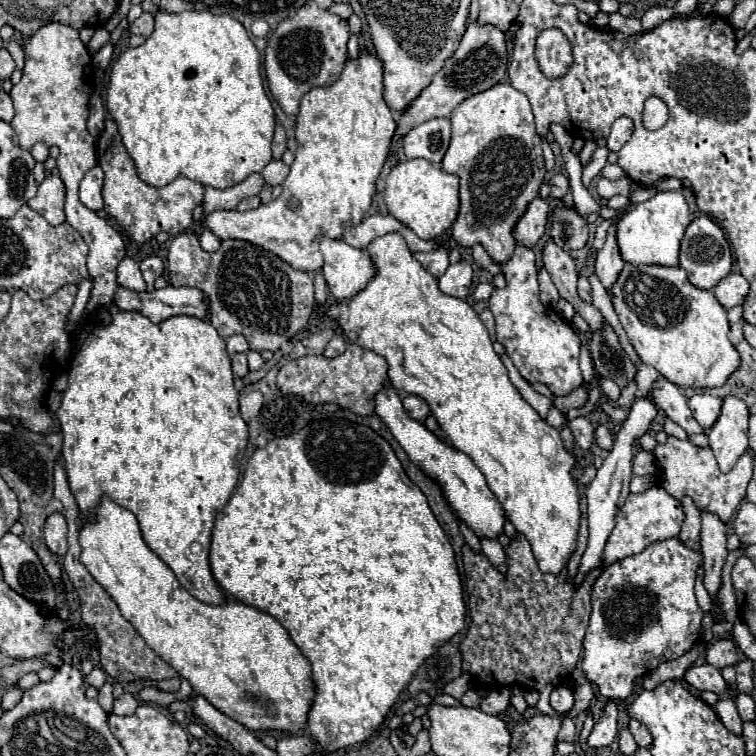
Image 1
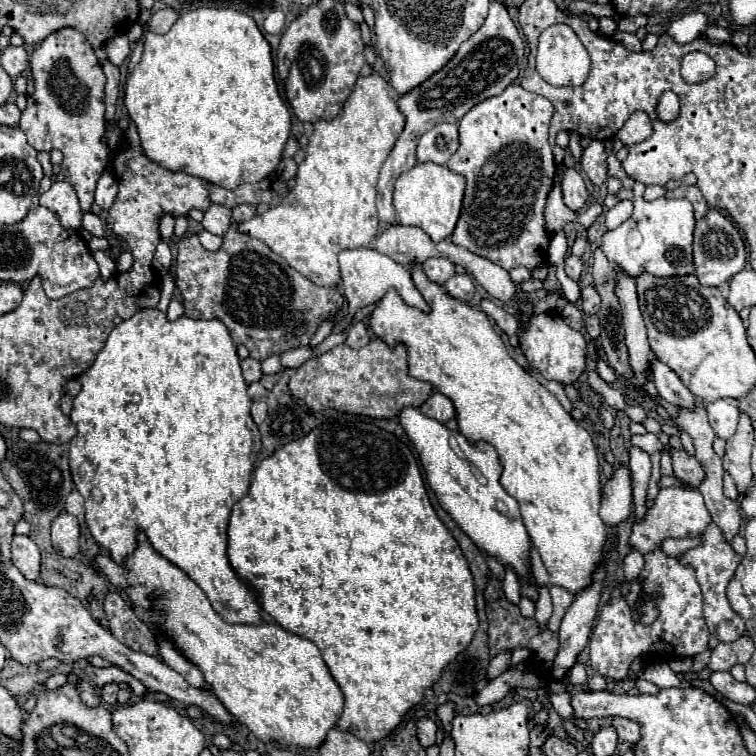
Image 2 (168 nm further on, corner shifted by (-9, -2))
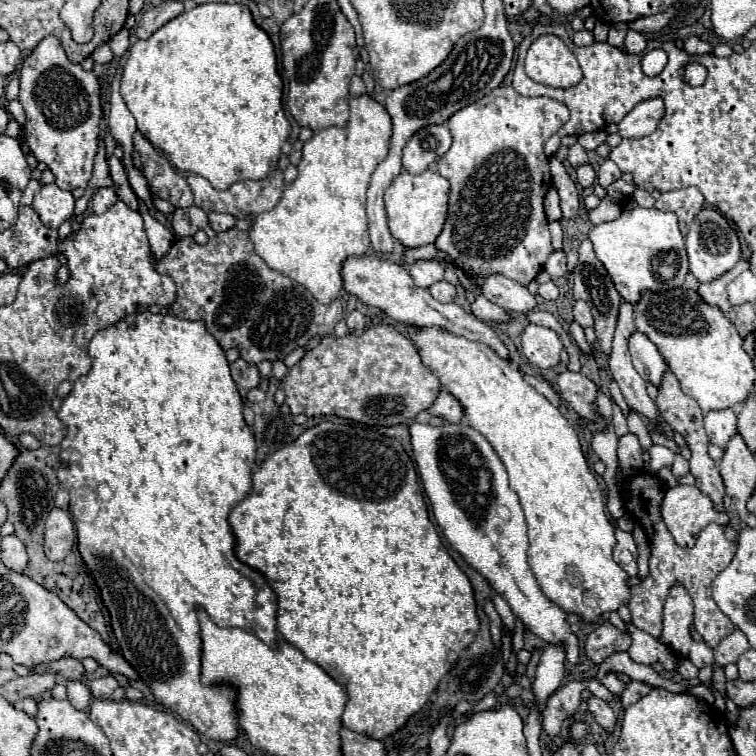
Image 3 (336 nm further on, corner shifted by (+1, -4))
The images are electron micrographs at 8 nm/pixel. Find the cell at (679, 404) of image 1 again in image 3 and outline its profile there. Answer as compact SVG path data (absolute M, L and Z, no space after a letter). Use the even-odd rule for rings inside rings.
M635 332L629 340L629 352L633 358L633 366L641 374L641 378L659 388L667 364L663 362L663 356L655 348L655 344L645 334Z

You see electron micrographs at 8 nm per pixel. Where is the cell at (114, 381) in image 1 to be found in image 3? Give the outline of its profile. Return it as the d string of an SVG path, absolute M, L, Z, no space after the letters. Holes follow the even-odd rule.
M151 312L131 314L119 320L117 324L105 330L99 330L89 344L89 356L93 360L91 370L85 376L77 378L71 394L63 400L63 406L57 412L59 418L67 424L67 436L61 442L61 466L57 470L57 478L61 486L71 494L69 512L77 528L81 558L85 560L97 586L101 588L101 598L105 606L109 608L111 626L113 626L115 638L119 640L121 654L141 674L143 682L151 688L157 702L169 708L173 714L179 714L185 722L189 722L195 730L199 730L207 738L213 738L219 742L231 742L239 734L235 690L231 686L205 686L199 680L201 637L196 612L197 604L201 604L209 612L211 620L217 626L247 628L271 648L275 648L275 642L277 642L277 632L275 632L275 612L277 612L275 598L277 596L273 594L271 588L267 588L263 576L249 578L239 570L247 566L241 564L233 554L233 534L227 522L231 508L237 506L251 492L251 468L255 464L255 438L241 414L243 400L229 374L229 362L225 358L223 348L217 344L217 340L213 340L213 336L209 336L201 320L191 322L191 320L181 320L173 314L151 314Z

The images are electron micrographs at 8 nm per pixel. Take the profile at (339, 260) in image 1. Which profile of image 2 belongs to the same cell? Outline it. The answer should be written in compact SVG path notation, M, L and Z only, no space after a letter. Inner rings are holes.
M355 248L355 250L343 250L339 254L339 264L341 264L341 282L343 282L343 290L345 290L345 298L349 304L349 314L355 314L359 308L369 306L369 304L377 304L389 288L397 290L397 294L403 298L403 302L407 306L419 308L423 312L429 312L429 304L425 302L425 298L419 294L417 286L413 284L411 272L397 264L395 260L391 260L389 256L371 250L371 248Z

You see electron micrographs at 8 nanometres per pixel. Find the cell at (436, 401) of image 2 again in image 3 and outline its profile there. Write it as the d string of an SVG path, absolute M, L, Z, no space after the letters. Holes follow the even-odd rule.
M439 392L439 396L437 396L437 400L427 408L427 414L429 416L439 416L439 418L443 418L445 422L461 422L461 418L463 418L463 408L461 408L461 404L449 394L449 392Z

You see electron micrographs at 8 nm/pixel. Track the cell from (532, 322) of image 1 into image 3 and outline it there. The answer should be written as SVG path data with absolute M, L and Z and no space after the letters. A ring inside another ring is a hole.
M529 324L521 336L523 354L533 366L553 368L559 364L559 352L563 350L563 342L559 334L551 328L543 328L537 324Z

